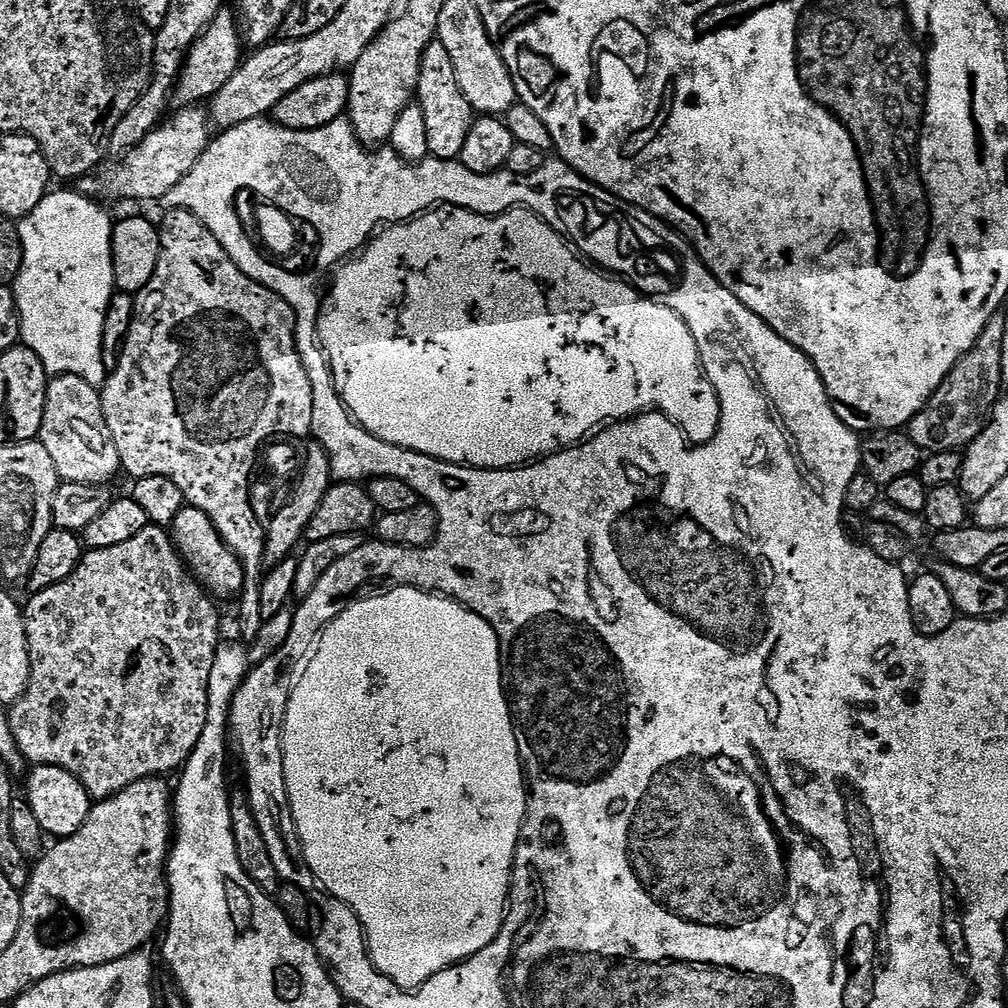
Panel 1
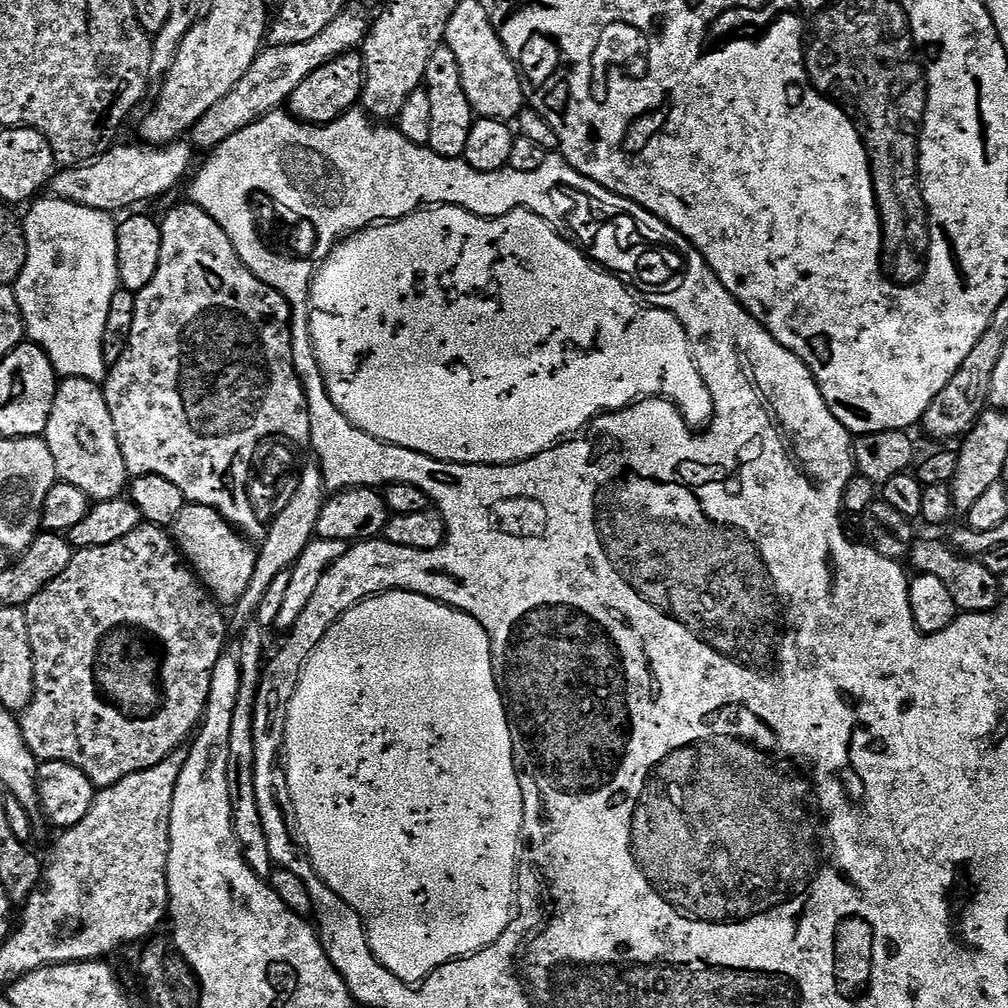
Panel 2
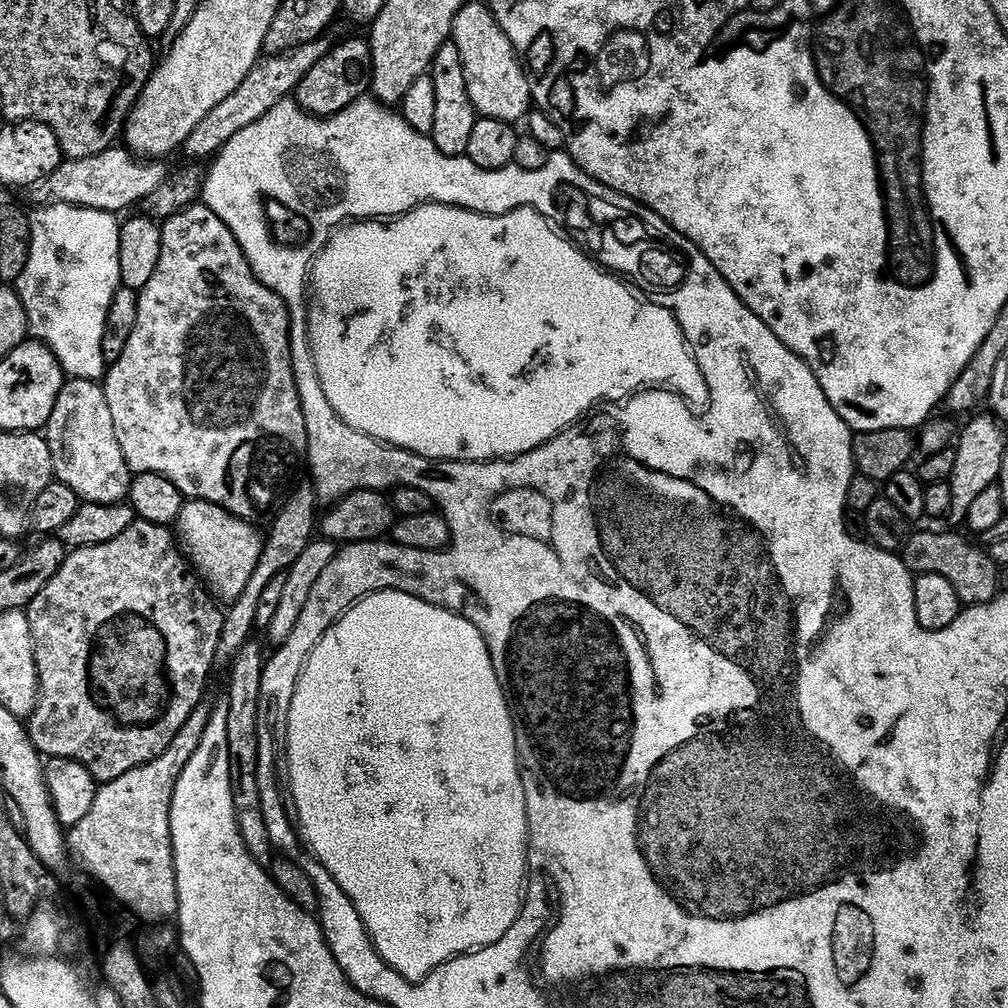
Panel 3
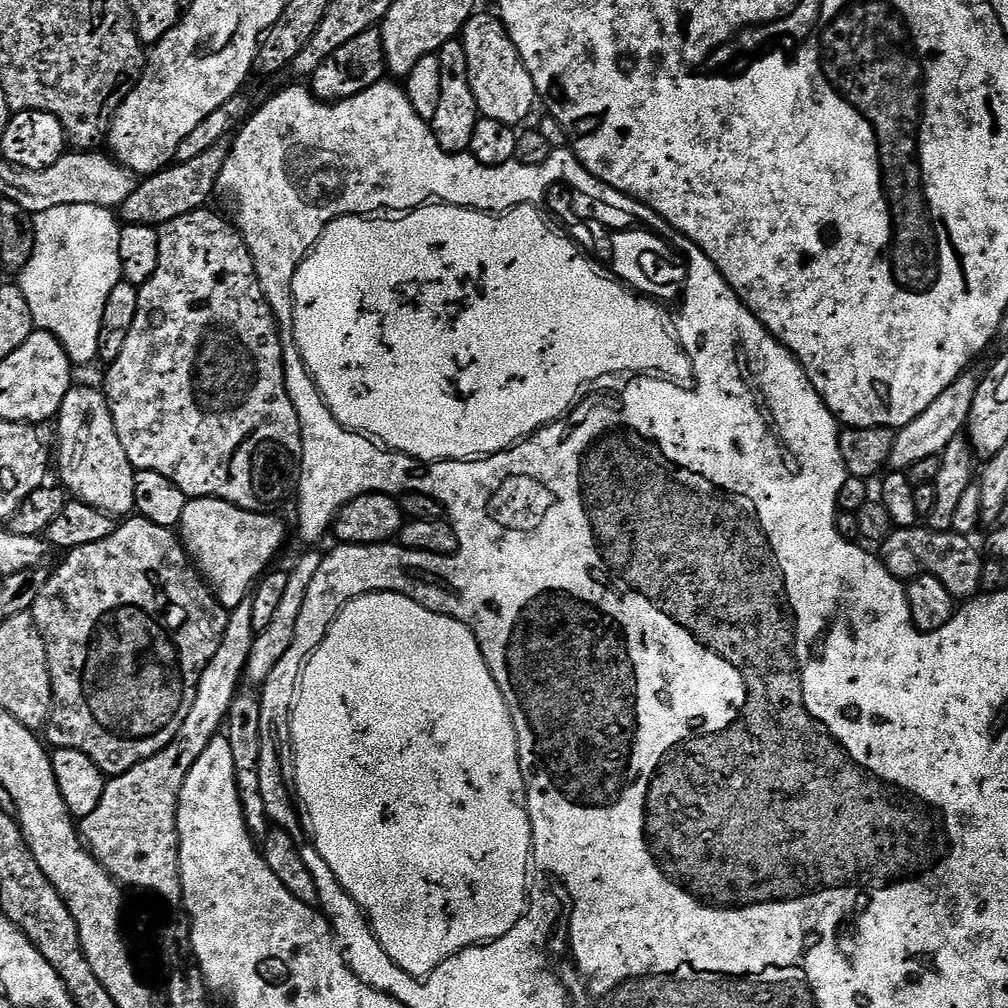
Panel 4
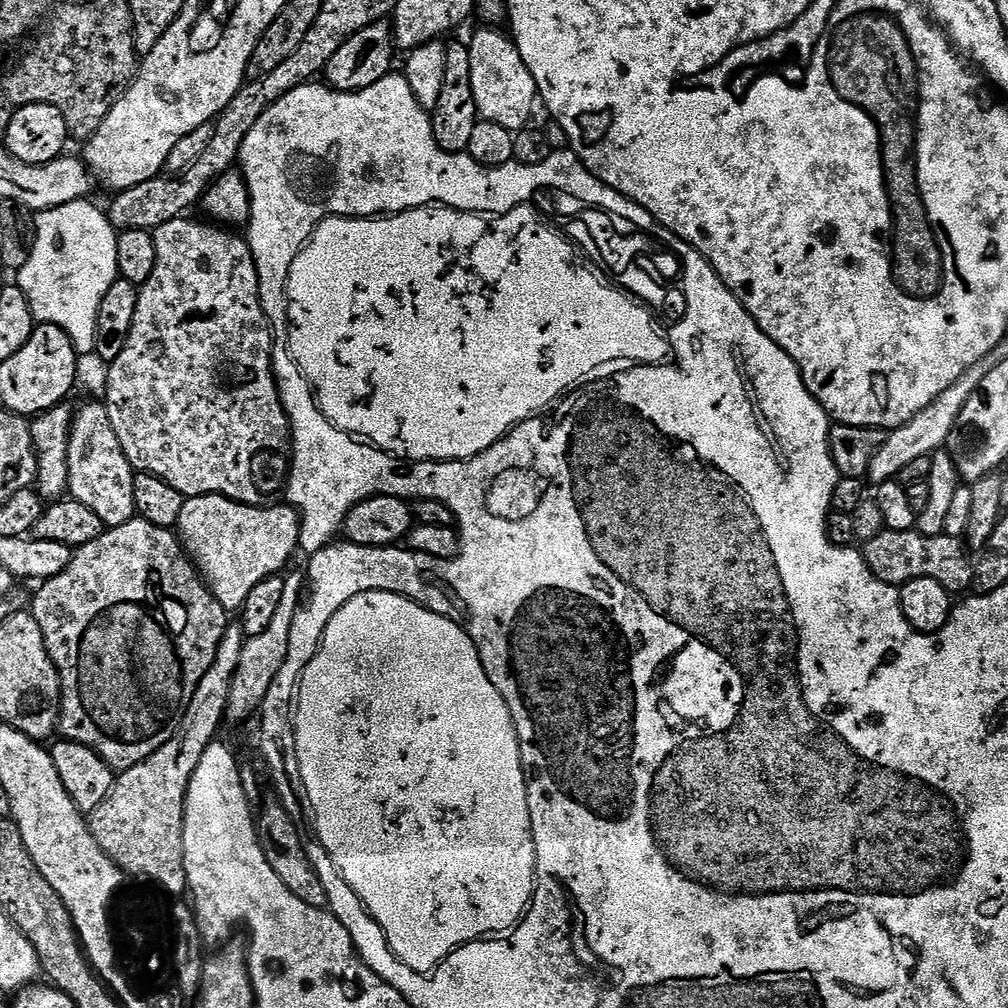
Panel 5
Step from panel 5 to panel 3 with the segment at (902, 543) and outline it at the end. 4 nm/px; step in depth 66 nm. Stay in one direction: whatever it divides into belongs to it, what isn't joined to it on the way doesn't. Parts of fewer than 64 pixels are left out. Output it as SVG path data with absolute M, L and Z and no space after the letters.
M916 532L902 545L902 564L909 572L925 576L938 574L954 586L961 605L991 604L1001 591L998 565L983 547L975 548L968 540L952 532Z

